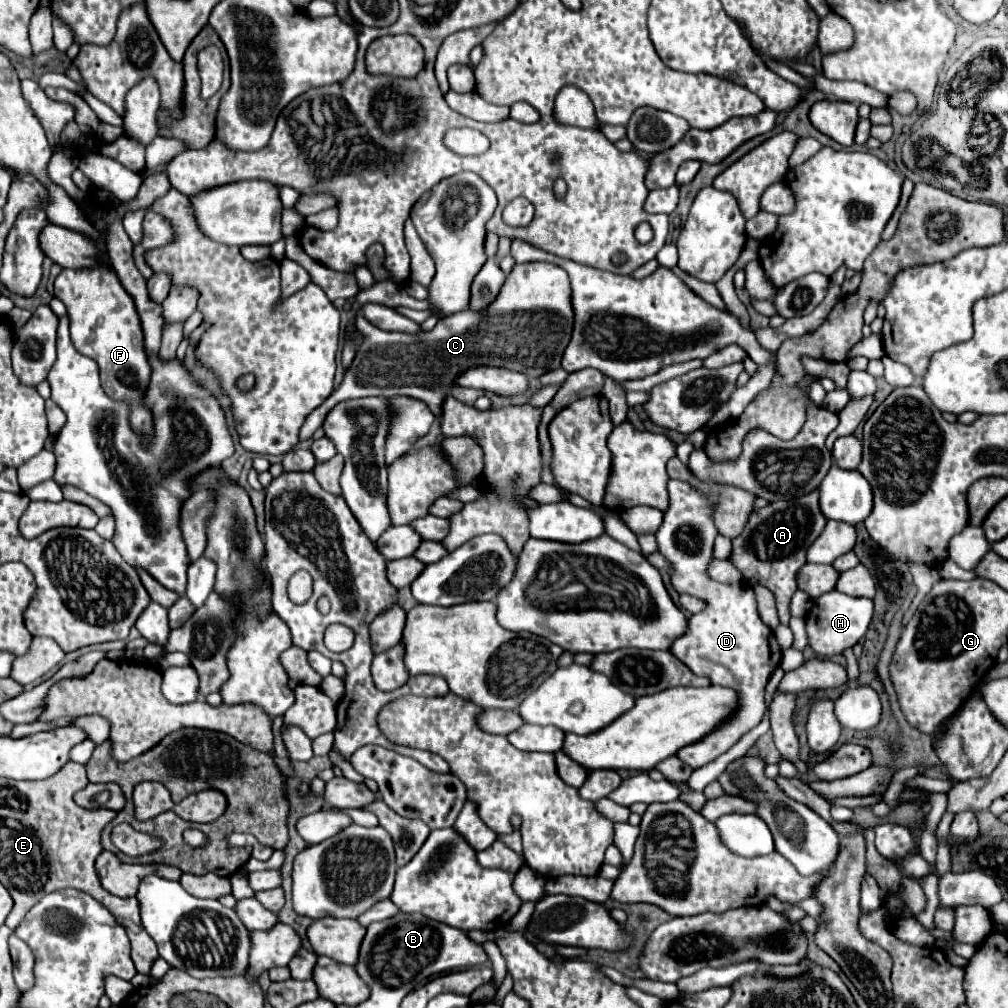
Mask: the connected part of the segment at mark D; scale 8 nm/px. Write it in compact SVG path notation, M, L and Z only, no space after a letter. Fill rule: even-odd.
M669 480L669 496L671 504L665 512L665 522L655 534L659 552L673 568L673 588L679 594L691 594L705 600L705 610L689 618L687 632L673 642L671 652L685 666L689 666L693 674L705 676L713 684L729 686L739 692L739 710L721 728L705 736L701 742L679 750L681 762L697 770L725 754L745 732L763 720L767 710L765 686L781 662L781 648L773 630L769 630L769 626L765 626L757 614L753 588L747 584L721 584L707 574L707 568L713 560L713 542L719 534L713 522L713 502L707 498L707 494L681 480Z

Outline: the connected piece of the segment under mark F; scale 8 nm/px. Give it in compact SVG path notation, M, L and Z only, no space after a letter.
M109 268L61 270L61 274L55 278L55 296L67 306L67 314L71 318L71 340L75 348L99 364L103 390L109 398L129 402L131 426L145 434L145 440L149 440L153 430L153 416L151 410L145 408L143 396L149 384L151 366L145 356L143 330L133 298L125 292L117 274Z

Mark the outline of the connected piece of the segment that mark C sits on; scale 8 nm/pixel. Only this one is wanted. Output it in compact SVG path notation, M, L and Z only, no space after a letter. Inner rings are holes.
M549 262L515 264L507 276L497 300L481 310L463 310L437 322L431 332L401 334L385 332L369 324L361 312L355 320L363 340L357 354L345 372L337 390L305 420L299 440L307 440L325 422L325 416L333 406L343 400L363 396L411 396L423 400L435 416L441 416L441 402L449 394L453 380L469 366L489 364L505 366L515 372L523 372L529 378L539 378L549 370L561 366L561 356L569 344L573 332L573 304L569 276L563 268ZM487 346L499 346L501 356L487 356Z

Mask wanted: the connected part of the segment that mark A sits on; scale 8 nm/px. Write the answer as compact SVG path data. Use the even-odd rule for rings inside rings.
M813 490L801 498L771 502L769 506L755 510L749 516L743 534L733 540L731 564L743 572L745 582L759 582L775 594L781 624L789 624L789 598L797 592L797 572L807 564L805 554L815 538L819 538L825 524L827 518L821 514L819 494Z

